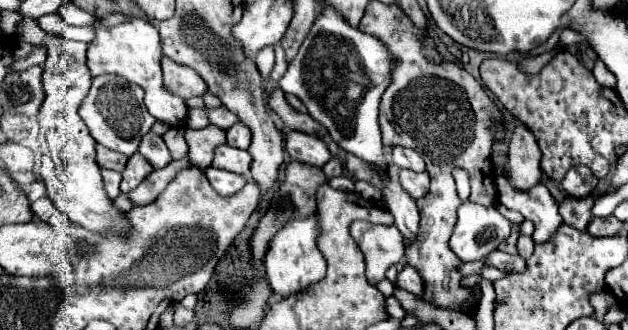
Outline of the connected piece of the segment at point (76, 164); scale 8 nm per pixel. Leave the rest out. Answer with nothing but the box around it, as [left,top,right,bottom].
[19,17,127,231]

